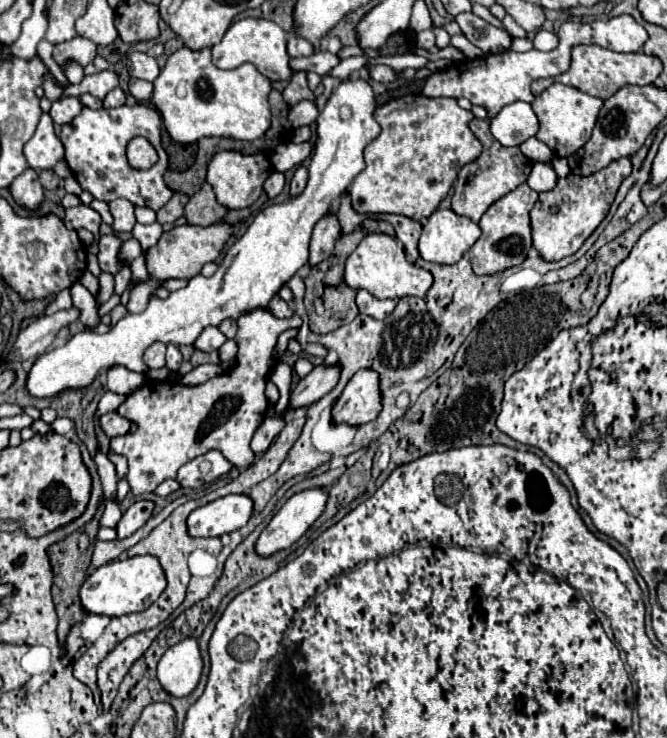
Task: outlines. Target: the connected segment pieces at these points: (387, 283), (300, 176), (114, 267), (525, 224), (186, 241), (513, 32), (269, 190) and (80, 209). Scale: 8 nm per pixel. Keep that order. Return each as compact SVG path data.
M368 233L360 241L356 251L348 257L344 281L348 287L366 289L368 293L372 293L378 299L400 299L406 295L422 297L430 289L434 279L426 269L416 267L414 263L410 263L406 259L404 245L398 239L394 239L386 233Z
M298 167L294 177L292 177L292 183L290 183L290 195L300 195L306 187L306 181L308 181L308 169L306 167Z
M116 235L100 237L100 241L98 241L98 263L100 263L102 271L116 275L116 271L120 269L120 263L116 259L120 245L122 245L122 241Z
M522 183L520 187L506 193L502 199L498 199L496 203L492 203L488 207L488 211L480 219L482 235L470 249L472 269L476 275L500 273L508 267L520 265L526 259L526 253L532 247L532 231L530 231L528 213L532 211L536 199L538 199L538 193L534 189L530 189L526 183Z
M182 225L182 227L174 227L166 233L162 233L160 243L154 245L152 249L148 249L146 253L146 265L148 265L148 279L142 283L136 283L130 289L130 301L126 303L130 313L142 313L148 305L148 297L152 293L156 293L156 289L168 281L168 279L192 279L194 275L200 273L202 265L208 261L214 261L222 247L226 245L226 241L232 235L232 225L210 225L210 227L192 227L192 225Z
M506 15L502 20L503 26L506 31L513 38L525 38L527 36L527 32L522 29L509 15Z
M274 171L274 173L264 181L264 193L266 193L270 199L274 199L274 197L282 191L282 187L284 187L284 175L278 173L278 171Z
M78 205L78 207L72 207L72 209L66 209L66 217L64 217L64 223L70 227L70 229L88 229L92 231L94 235L98 235L98 227L100 227L100 215L90 209L88 205Z

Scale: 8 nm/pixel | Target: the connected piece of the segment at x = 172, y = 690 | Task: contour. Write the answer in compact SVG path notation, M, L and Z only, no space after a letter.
M186 637L162 655L158 663L158 681L170 695L186 697L196 689L202 667L204 663L198 649L198 639Z

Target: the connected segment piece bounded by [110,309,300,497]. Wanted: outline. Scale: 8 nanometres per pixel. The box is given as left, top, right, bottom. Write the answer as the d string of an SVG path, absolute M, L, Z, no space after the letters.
M252 309L252 313L244 313L238 317L238 333L234 337L234 341L238 343L238 355L236 365L230 371L216 375L204 385L182 385L180 381L148 381L126 397L126 401L116 409L116 413L134 423L136 431L126 433L122 437L112 437L110 451L128 459L128 483L136 497L142 493L152 493L162 481L174 479L184 463L212 449L218 449L238 469L246 469L254 463L256 455L250 449L250 439L266 417L268 399L264 395L264 387L274 367L272 351L276 347L278 335L294 327L292 319L300 317L292 315L290 319L278 319L268 309Z

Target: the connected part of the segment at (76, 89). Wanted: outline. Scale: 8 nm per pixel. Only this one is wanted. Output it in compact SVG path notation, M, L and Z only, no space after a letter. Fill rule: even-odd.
M106 69L102 73L96 73L96 75L86 75L84 81L80 85L70 85L64 89L62 97L80 97L84 93L90 93L98 99L104 99L108 91L116 89L118 87L118 75L114 73L114 69Z

